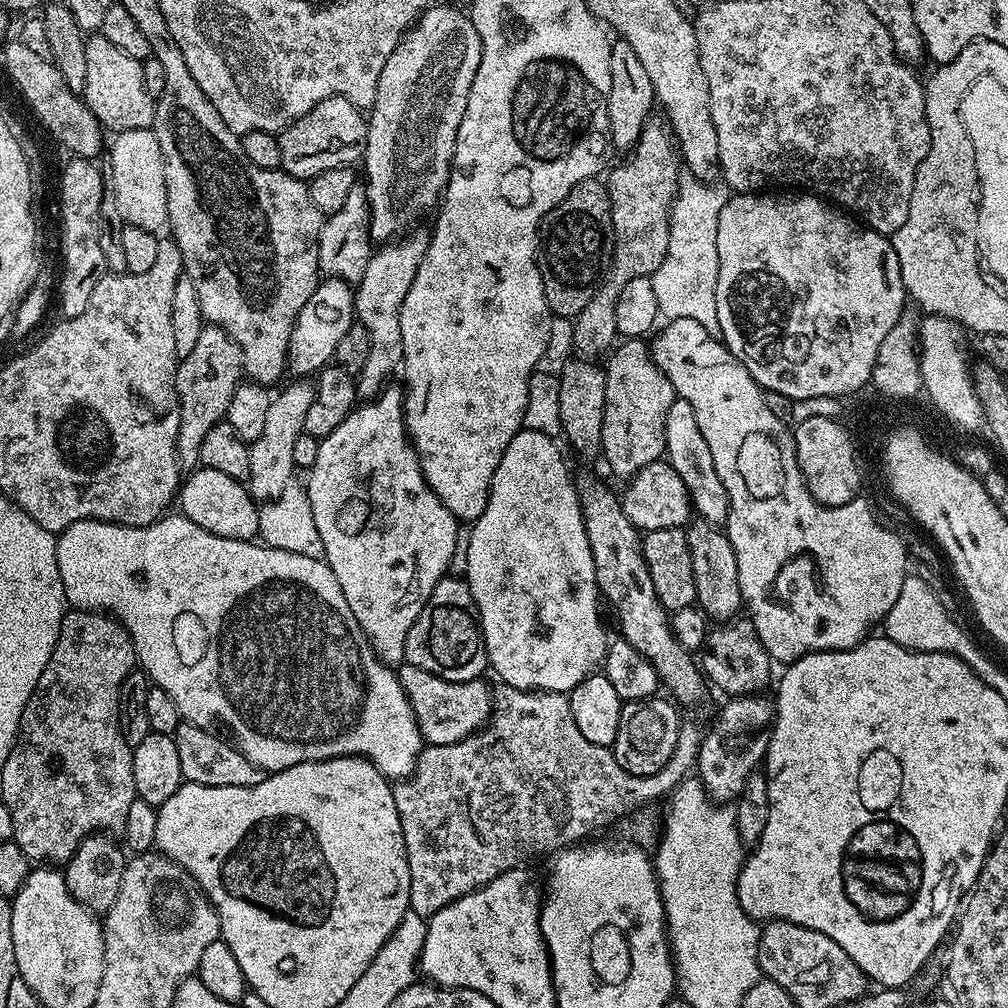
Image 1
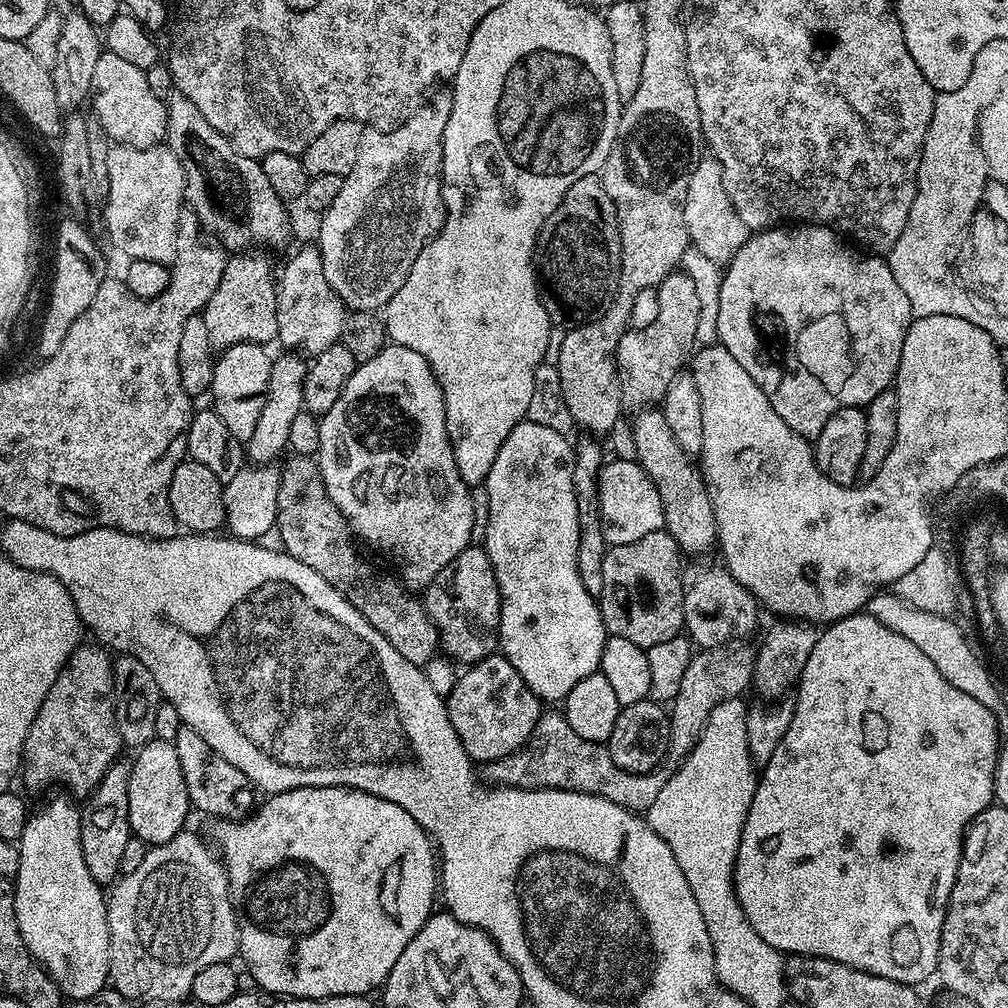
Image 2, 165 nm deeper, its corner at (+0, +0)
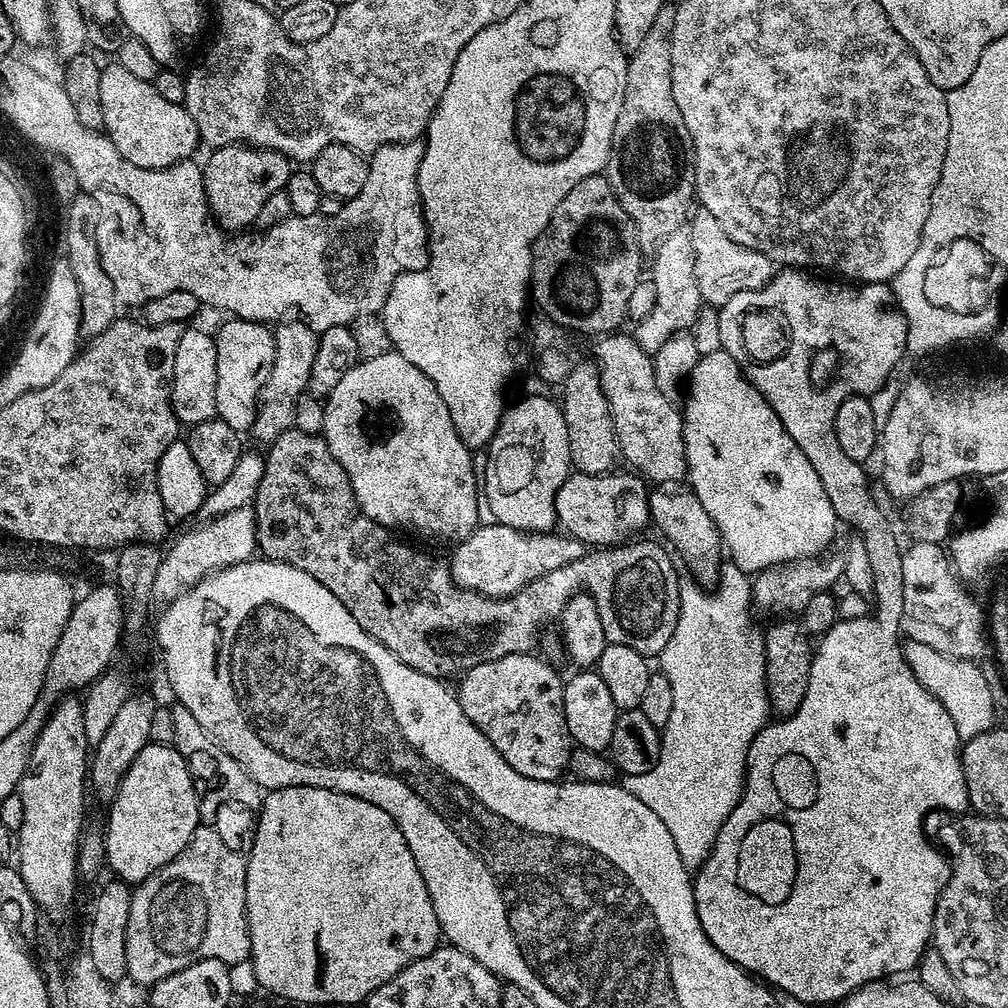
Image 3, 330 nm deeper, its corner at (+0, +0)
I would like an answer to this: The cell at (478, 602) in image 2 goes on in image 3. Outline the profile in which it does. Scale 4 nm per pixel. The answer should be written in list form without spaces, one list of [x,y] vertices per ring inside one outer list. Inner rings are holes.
[[[486,524],[476,527],[465,540],[459,541],[455,545],[456,553],[450,559],[453,580],[472,594],[511,598],[520,589],[536,582],[543,572],[564,568],[584,552],[585,545],[581,541],[564,534],[533,534],[505,524]]]

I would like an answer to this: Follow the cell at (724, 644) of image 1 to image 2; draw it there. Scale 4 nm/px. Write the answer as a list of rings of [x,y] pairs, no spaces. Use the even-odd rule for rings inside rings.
[[[692,562],[683,569],[684,628],[693,645],[701,649],[743,641],[756,628],[758,601],[747,588],[741,586],[723,563]]]

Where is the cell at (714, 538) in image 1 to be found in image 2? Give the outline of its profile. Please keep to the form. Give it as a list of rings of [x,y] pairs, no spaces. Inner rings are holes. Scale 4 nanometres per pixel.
[[[649,406],[635,413],[636,421],[632,424],[632,444],[636,447],[635,459],[644,467],[646,474],[658,486],[658,498],[662,498],[662,510],[664,511],[664,528],[674,538],[674,542],[680,547],[681,553],[688,558],[700,558],[703,552],[708,552],[717,547],[718,526],[714,518],[714,506],[712,505],[712,494],[704,484],[704,477],[693,457],[678,446],[678,438],[670,431],[666,423],[663,411],[659,407]]]

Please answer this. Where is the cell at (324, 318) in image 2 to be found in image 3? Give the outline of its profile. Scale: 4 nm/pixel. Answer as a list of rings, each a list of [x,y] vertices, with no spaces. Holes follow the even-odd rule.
[[[288,318],[277,323],[274,335],[274,366],[270,366],[270,378],[266,378],[266,386],[260,391],[260,409],[257,410],[256,421],[250,429],[251,435],[254,434],[265,442],[275,440],[286,429],[293,427],[294,406],[298,398],[308,392],[310,366],[314,366],[314,354],[318,350],[318,333],[303,319]]]

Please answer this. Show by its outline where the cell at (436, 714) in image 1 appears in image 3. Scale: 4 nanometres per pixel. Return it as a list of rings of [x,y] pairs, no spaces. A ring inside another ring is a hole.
[[[515,652],[475,664],[459,680],[458,699],[466,718],[482,730],[511,768],[531,780],[556,782],[563,777],[560,775],[569,767],[574,741],[566,726],[565,681],[550,665],[536,654]]]

